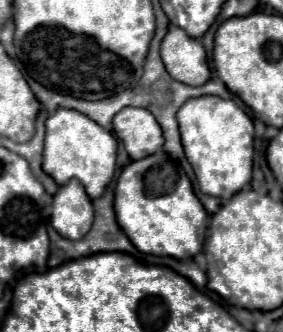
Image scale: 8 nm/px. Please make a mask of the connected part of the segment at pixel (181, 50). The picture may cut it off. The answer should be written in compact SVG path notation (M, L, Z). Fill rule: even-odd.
M170 26L160 48L168 74L188 86L202 86L210 78L206 52L200 40L190 38L182 28Z

